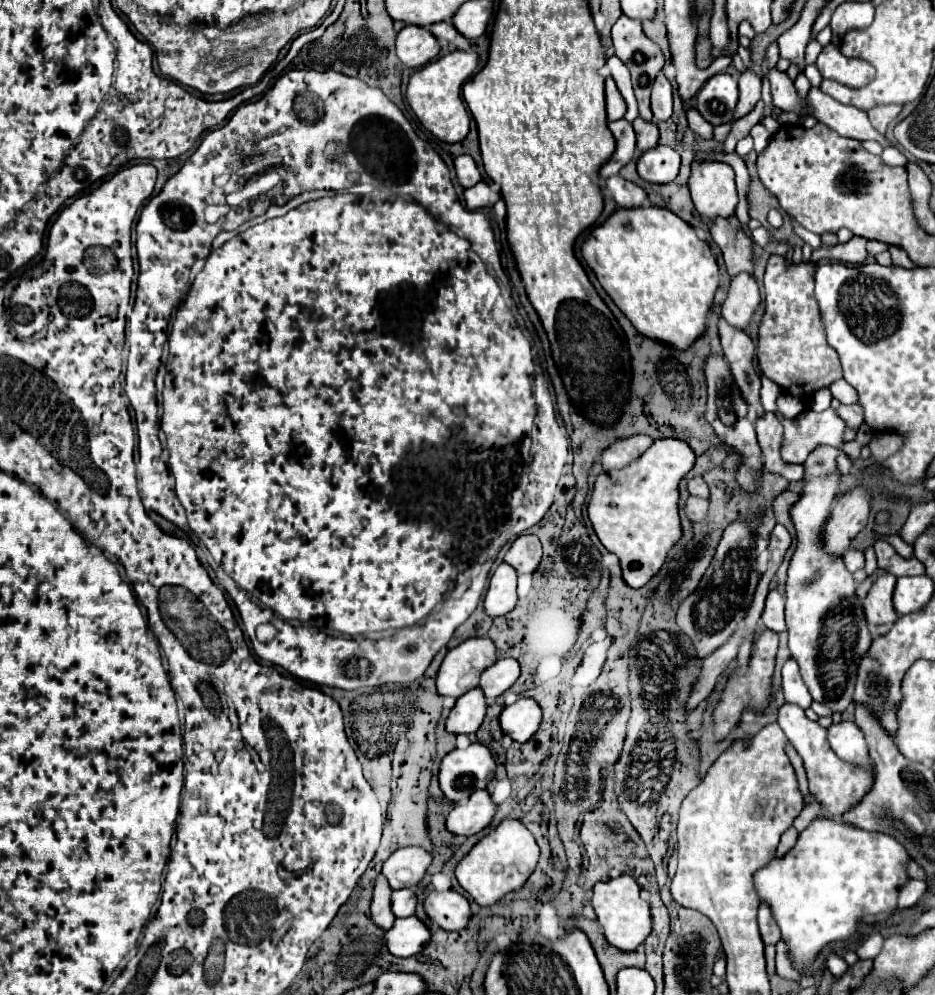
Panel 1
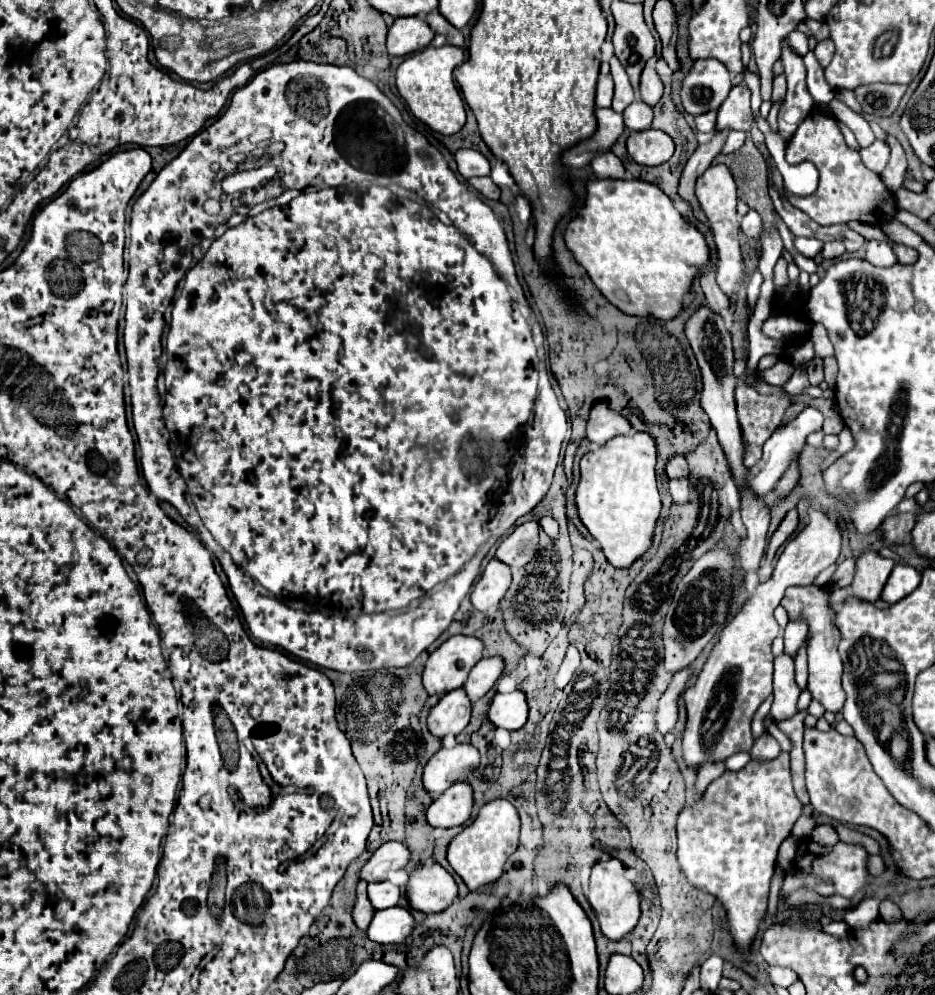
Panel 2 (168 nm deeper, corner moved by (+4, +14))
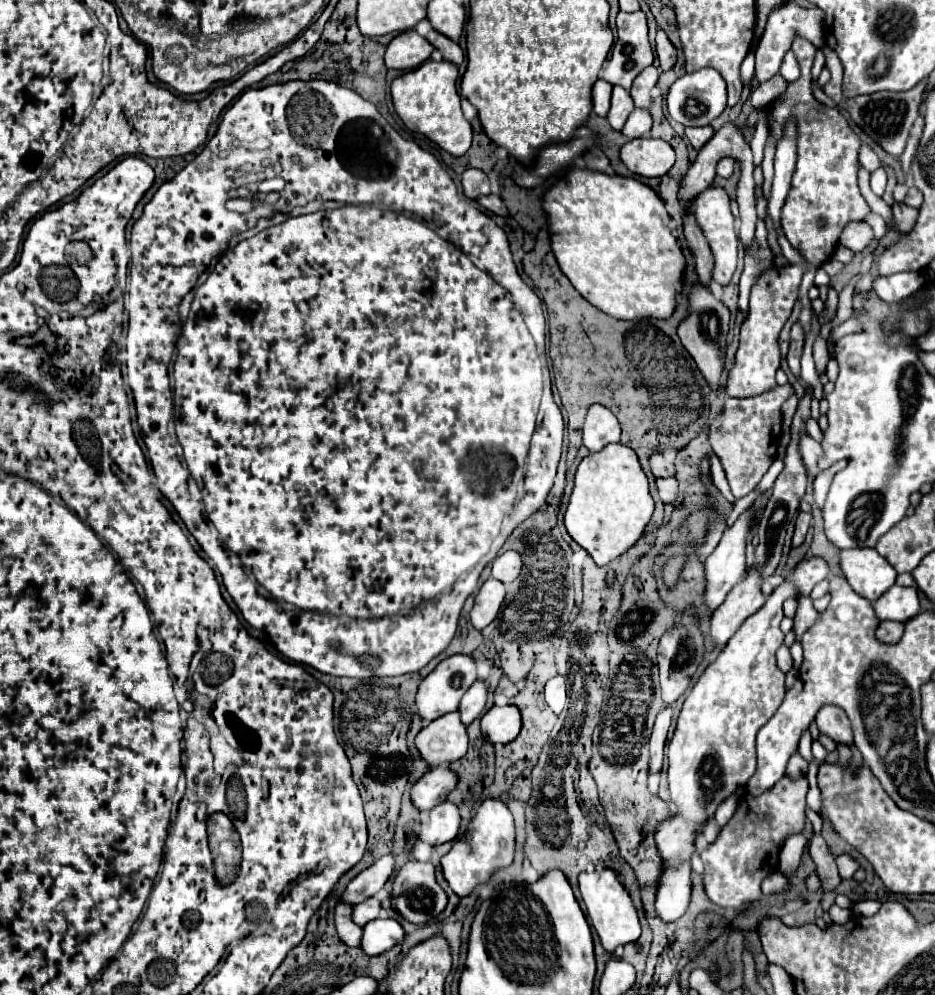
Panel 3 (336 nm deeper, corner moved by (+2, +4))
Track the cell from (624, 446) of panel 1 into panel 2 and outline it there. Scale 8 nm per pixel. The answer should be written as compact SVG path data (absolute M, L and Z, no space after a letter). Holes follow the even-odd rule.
M598 402L596 408L590 412L588 420L588 440L596 446L604 446L612 436L624 436L624 434L634 434L636 430L632 424L622 414L616 414L610 410L604 402Z

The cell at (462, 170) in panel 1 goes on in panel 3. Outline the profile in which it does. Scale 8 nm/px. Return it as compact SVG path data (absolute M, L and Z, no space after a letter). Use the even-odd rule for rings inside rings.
M470 168L462 174L462 192L466 198L470 200L476 200L484 194L490 194L490 182L488 182L488 176L482 172L482 170L476 170L476 168Z

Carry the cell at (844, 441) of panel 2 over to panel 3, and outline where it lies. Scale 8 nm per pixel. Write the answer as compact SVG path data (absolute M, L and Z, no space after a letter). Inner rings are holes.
M846 460L834 464L832 468L820 472L820 474L816 476L816 480L814 480L814 500L816 500L816 504L818 504L820 510L824 508L824 500L826 500L826 494L828 494L828 490L830 490L830 482L832 482L834 474L840 472L842 468L846 468Z

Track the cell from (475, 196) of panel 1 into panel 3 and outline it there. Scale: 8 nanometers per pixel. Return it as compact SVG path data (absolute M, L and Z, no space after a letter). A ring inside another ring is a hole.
M488 194L488 196L478 198L478 204L480 204L482 208L490 210L490 212L496 214L496 216L508 216L508 208L506 208L504 202L500 200L500 196L496 196L496 194Z

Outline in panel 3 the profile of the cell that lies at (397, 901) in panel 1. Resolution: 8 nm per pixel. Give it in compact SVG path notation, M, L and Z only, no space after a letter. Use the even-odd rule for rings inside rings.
M368 898L366 902L360 902L352 908L352 918L354 918L354 924L358 926L364 926L370 920L376 920L382 916L386 916L386 912L380 908L380 902L376 898Z

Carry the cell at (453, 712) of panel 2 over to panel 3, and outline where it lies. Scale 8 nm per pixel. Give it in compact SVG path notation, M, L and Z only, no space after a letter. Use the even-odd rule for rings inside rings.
M458 712L444 714L436 718L434 722L430 722L426 728L422 728L416 736L416 748L420 752L420 758L426 760L430 768L440 766L440 764L452 764L460 760L468 750L468 734L466 734L466 726L460 722L460 714Z

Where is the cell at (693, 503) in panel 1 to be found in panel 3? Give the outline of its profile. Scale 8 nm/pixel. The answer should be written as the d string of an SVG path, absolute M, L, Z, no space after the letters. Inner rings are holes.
M662 478L662 480L656 480L656 488L658 488L658 496L664 504L672 504L676 500L676 494L678 494L678 482L676 478Z

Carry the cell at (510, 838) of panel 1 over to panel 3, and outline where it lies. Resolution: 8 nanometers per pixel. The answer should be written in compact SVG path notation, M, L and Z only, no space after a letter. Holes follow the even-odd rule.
M486 798L466 826L464 836L442 856L442 876L456 896L468 896L478 884L488 882L492 872L506 868L514 858L514 820L506 804L496 798Z

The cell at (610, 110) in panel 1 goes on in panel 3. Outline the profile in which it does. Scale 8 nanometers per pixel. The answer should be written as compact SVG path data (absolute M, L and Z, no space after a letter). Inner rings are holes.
M598 80L592 88L592 110L598 116L606 116L610 110L610 96L612 96L612 86L604 80Z

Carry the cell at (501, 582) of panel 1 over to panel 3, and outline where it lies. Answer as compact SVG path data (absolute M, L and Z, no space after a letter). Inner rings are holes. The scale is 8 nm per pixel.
M490 578L482 584L480 592L476 594L474 608L470 612L470 622L476 630L484 630L498 614L504 602L504 584Z

